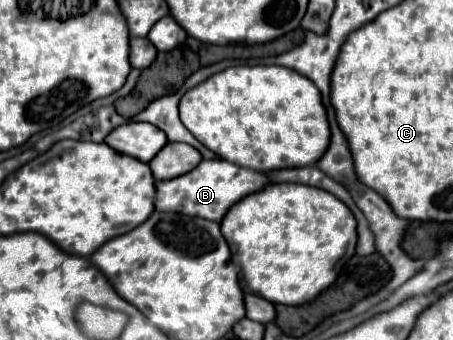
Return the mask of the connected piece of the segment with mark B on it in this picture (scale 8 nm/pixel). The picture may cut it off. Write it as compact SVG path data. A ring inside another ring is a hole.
M224 159L202 161L196 169L192 169L186 175L156 183L156 209L174 211L174 213L182 213L182 215L194 215L194 217L202 217L202 219L220 223L234 203L238 203L240 199L244 199L250 193L264 189L268 183L270 183L270 179L266 179L266 173L228 163Z

